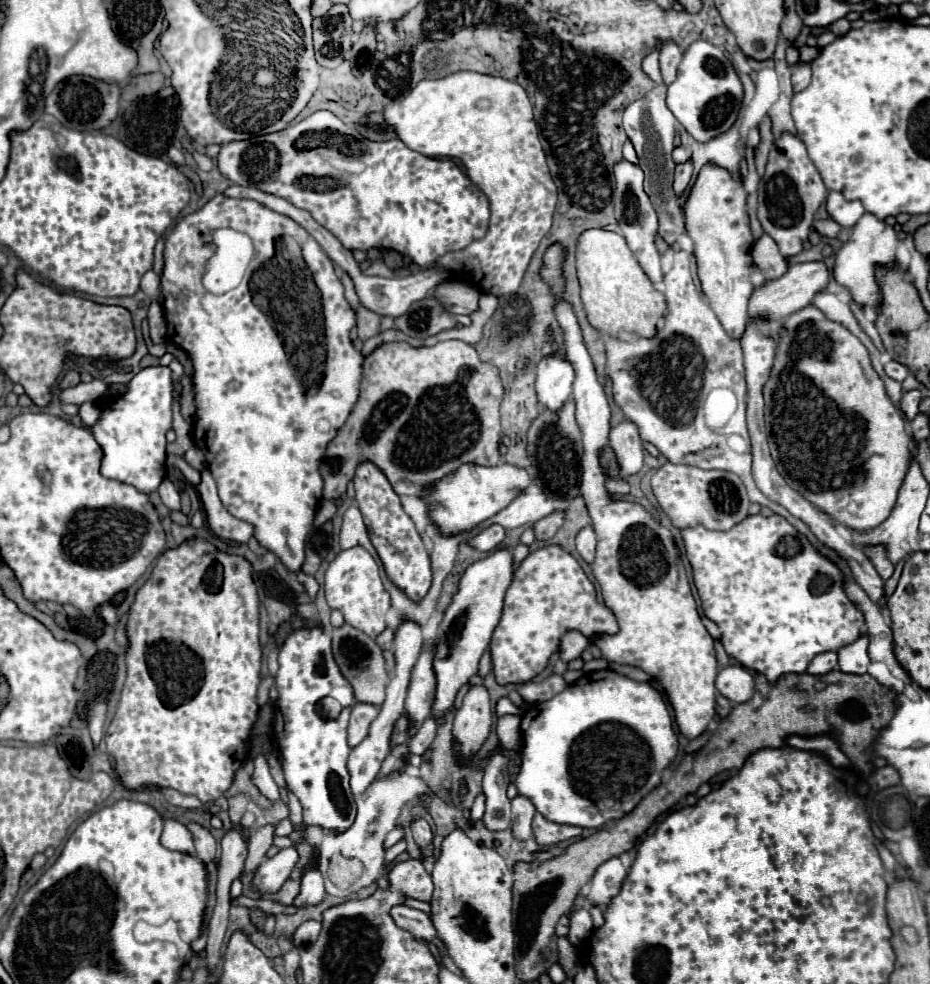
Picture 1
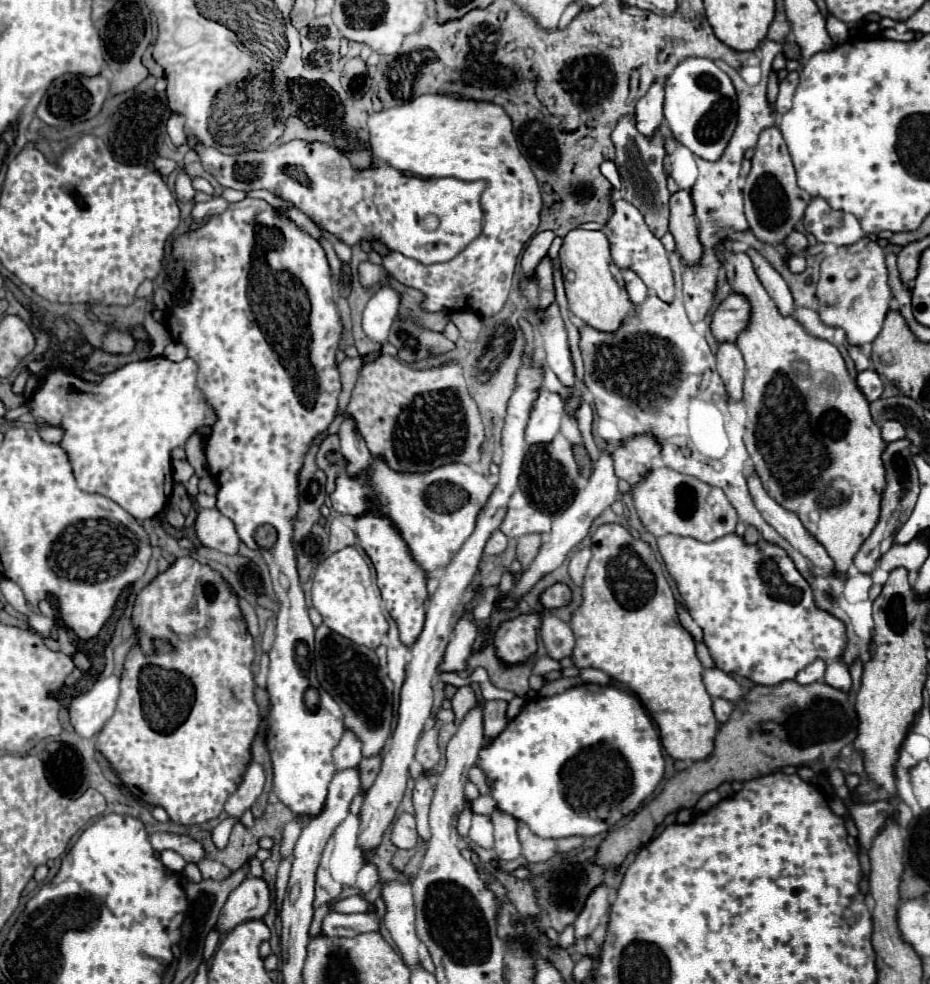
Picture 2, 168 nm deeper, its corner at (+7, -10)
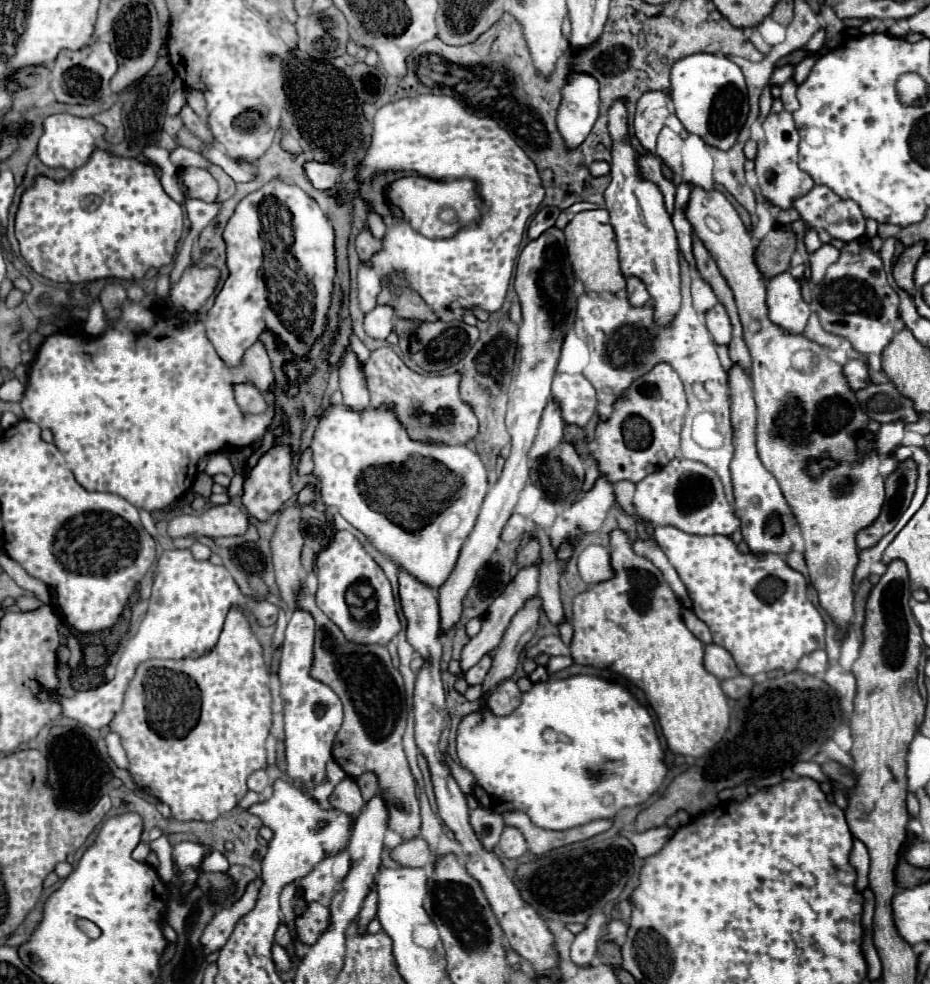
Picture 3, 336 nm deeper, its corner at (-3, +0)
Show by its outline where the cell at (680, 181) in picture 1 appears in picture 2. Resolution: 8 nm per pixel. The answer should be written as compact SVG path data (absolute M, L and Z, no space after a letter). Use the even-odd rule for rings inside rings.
M677 191L671 195L669 205L669 231L675 237L675 253L685 261L685 265L697 265L703 255L703 245L699 241L691 195L687 191Z

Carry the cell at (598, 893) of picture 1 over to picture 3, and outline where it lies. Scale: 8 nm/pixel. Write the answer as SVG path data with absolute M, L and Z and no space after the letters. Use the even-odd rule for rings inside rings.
M593 913L585 925L585 929L575 937L573 945L571 945L571 959L573 963L585 967L591 965L591 961L597 955L597 939L599 939L599 931L605 927L607 919L603 913Z

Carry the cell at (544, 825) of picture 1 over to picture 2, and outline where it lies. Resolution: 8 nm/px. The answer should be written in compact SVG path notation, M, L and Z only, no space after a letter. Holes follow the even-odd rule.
M517 823L517 835L519 835L519 843L523 847L523 857L529 863L537 863L537 861L547 861L551 859L555 853L565 853L571 851L575 847L583 845L583 837L565 837L565 839L543 839L537 837L525 823Z

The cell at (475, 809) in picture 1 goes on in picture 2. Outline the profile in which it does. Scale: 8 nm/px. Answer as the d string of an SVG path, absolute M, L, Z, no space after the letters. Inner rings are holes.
M480 795L471 802L472 812L475 814L491 815L496 806L495 800L490 795Z

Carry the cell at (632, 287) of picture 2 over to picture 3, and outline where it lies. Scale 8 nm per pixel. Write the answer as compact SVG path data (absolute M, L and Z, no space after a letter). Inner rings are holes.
M629 277L627 279L627 293L629 293L629 301L631 305L645 305L649 301L649 291L643 285L643 281L639 281L637 277Z

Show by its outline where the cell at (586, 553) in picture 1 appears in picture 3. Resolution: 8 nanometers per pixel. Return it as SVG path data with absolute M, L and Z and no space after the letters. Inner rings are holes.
M589 545L577 557L579 575L587 585L605 581L613 577L611 563L609 563L609 549L603 545Z

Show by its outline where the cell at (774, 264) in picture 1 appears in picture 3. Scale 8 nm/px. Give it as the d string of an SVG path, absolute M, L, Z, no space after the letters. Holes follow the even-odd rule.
M787 271L767 279L767 305L771 321L789 333L803 333L811 311L801 295L801 283Z

